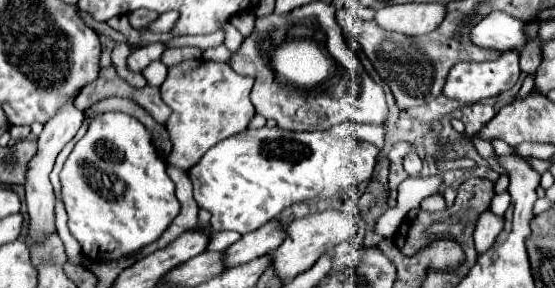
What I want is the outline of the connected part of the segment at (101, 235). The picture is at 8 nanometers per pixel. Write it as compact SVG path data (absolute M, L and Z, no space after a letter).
M109 111L101 113L87 129L85 137L75 145L73 153L65 161L61 179L61 197L69 215L69 229L73 237L81 243L83 255L91 261L121 259L137 249L157 241L169 223L179 215L179 201L175 197L175 185L167 175L167 165L157 153L151 133L139 125L131 115Z

